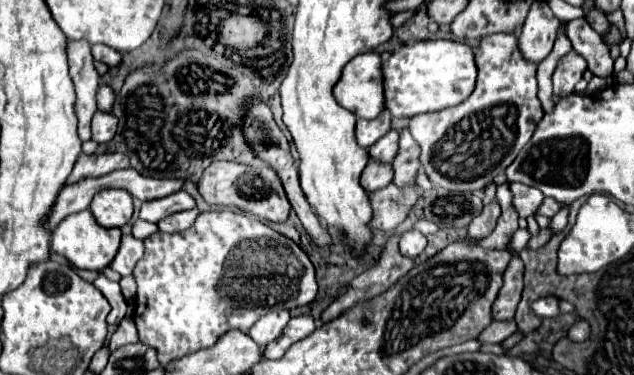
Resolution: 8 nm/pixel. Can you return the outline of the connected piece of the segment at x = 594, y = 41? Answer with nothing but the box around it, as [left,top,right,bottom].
[565,18,613,78]

